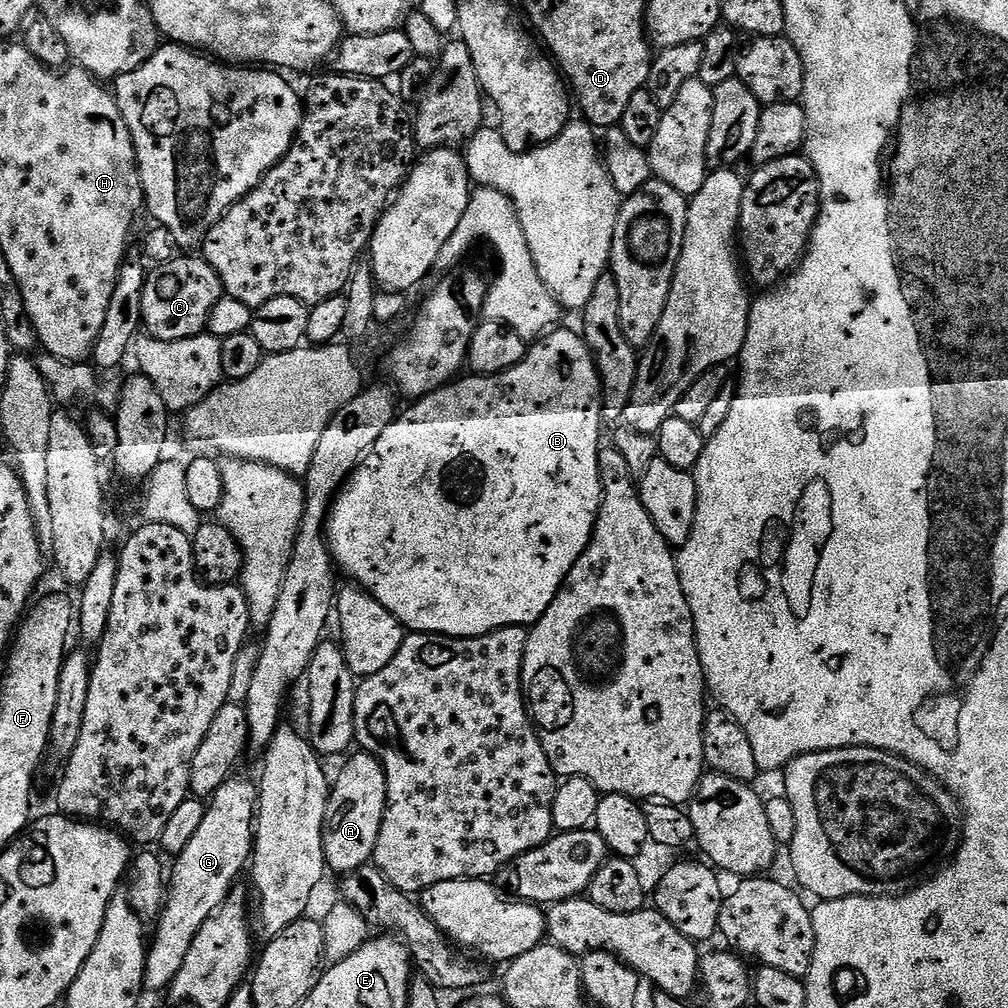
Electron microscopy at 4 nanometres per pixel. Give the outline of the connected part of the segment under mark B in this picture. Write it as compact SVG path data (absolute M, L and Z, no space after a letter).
M557 326L545 332L525 351L524 357L505 372L493 376L468 374L468 377L457 378L428 396L419 397L413 403L416 404L413 408L405 412L403 409L392 424L382 430L382 438L374 442L368 455L352 471L332 501L326 521L326 539L335 567L341 573L344 571L352 579L349 581L353 585L363 588L378 602L382 602L382 606L386 606L386 610L390 610L390 614L394 614L394 618L398 618L405 629L433 632L436 636L457 636L465 640L485 636L499 628L531 626L542 618L542 614L546 614L574 562L578 562L586 550L600 513L600 504L604 501L598 474L598 458L602 447L600 375L583 335L564 327Z

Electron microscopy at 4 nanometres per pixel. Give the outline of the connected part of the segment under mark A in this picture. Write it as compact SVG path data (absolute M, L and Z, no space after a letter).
M363 750L357 753L343 761L340 773L330 784L324 819L324 862L329 873L347 874L371 861L386 814L388 783L384 768L370 753Z

